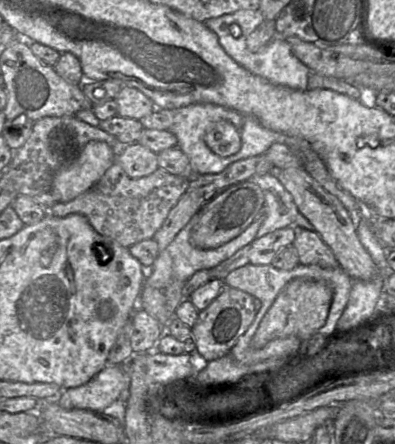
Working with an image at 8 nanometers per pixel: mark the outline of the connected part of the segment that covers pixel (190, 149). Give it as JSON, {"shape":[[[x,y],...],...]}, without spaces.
{"shape":[[[195,103],[170,111],[173,121],[170,131],[177,138],[177,147],[189,158],[195,175],[217,174],[236,162],[235,154],[221,157],[211,151],[204,141],[204,136],[210,125],[221,120],[229,121],[241,132],[245,116],[233,109],[212,103]]]}

